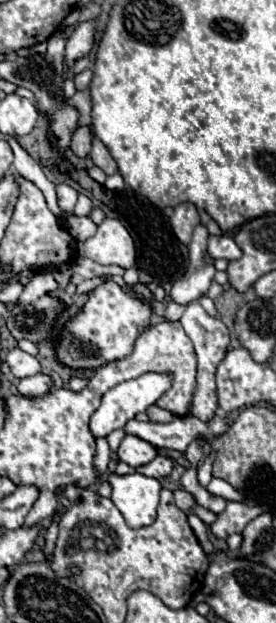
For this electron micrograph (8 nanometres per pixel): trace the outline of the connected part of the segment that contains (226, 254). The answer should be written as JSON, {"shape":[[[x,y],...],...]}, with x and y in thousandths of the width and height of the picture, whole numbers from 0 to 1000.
{"shape":[[[761,377],[754,406],[768,409],[768,416],[826,416],[826,419],[877,413],[877,400],[848,390],[833,377],[797,377],[797,380]]]}

